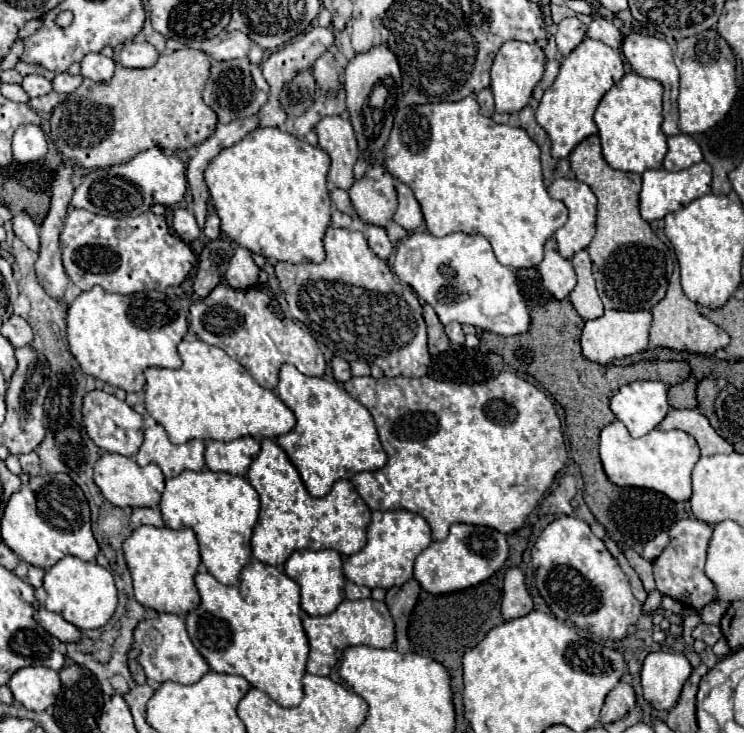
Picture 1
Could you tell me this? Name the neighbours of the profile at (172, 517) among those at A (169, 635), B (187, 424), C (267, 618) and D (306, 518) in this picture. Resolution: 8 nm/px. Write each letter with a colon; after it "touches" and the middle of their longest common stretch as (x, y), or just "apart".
A: apart
B: apart
C: touches (222, 581)
D: touches (257, 514)

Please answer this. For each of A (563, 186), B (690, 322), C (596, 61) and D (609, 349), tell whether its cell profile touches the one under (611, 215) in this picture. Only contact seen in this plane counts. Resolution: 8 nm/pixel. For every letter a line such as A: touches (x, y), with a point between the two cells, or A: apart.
A: touches (596, 205)
B: touches (667, 286)
C: touches (579, 143)
D: touches (627, 310)

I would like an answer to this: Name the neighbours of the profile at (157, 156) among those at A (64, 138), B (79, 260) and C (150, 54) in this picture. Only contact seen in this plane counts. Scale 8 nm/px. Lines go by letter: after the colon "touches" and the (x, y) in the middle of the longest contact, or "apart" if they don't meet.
A: touches (132, 157)
B: touches (109, 215)
C: apart

